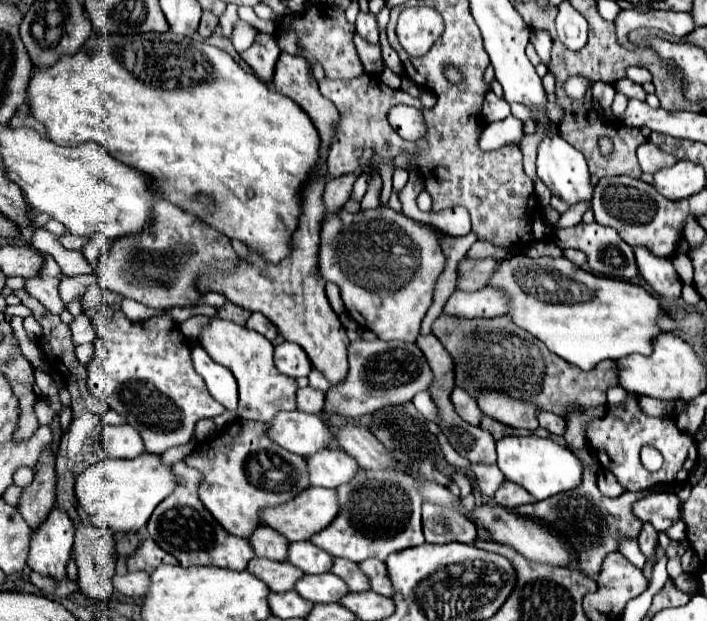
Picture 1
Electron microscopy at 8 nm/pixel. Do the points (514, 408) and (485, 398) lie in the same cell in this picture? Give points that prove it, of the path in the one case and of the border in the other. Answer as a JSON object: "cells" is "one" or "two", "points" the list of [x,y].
{"cells":"one","points":[[500,401]]}

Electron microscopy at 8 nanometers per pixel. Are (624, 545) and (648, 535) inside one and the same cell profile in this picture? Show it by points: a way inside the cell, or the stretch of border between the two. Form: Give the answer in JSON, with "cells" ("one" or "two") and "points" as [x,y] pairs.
{"cells":"two","points":[[637,538],[641,552],[645,555],[646,558],[645,567],[642,569]]}

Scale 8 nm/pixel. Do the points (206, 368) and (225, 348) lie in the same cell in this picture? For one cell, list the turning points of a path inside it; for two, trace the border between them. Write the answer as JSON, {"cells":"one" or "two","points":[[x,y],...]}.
{"cells":"two","points":[[198,343],[202,345],[215,362],[229,368],[235,380],[237,380],[239,393],[237,413]]}

